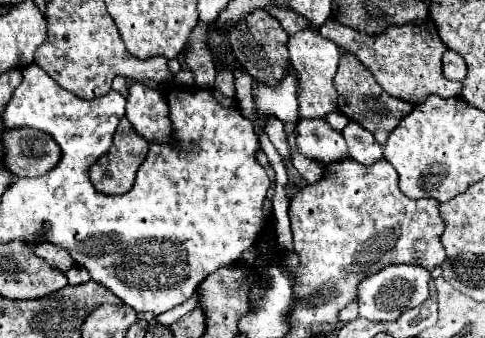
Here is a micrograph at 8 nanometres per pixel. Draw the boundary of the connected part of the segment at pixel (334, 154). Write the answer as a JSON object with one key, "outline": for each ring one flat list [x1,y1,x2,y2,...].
{"outline":[[303,119,295,127,297,149,309,159,319,159,323,163,335,163,345,159,347,143,339,131,327,125,325,119]]}

